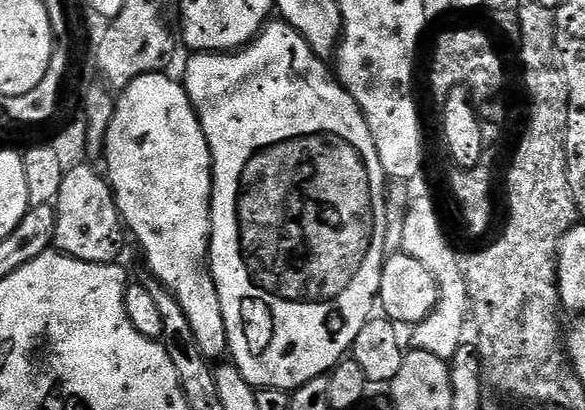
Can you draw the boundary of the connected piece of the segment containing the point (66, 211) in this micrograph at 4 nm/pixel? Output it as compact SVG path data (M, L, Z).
M70 166L63 177L63 185L59 185L59 197L55 204L57 212L57 220L55 221L55 233L53 234L53 247L60 251L63 255L70 255L79 261L87 261L88 263L116 263L119 256L117 254L121 251L121 231L123 235L123 224L121 222L121 215L117 211L117 198L113 196L113 189L109 185L109 180L104 174L101 175L93 167L72 167Z

